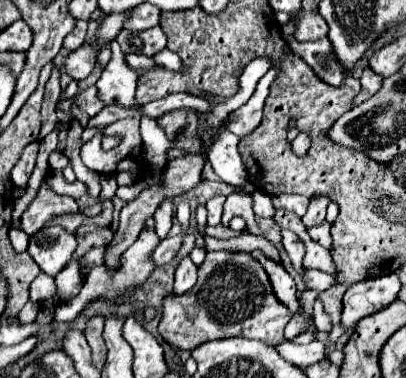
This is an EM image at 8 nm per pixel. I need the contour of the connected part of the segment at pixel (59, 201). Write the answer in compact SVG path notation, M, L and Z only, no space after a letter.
M45 182L41 186L41 192L37 194L37 198L31 202L31 206L27 208L27 212L23 214L21 222L23 222L23 230L31 236L35 232L39 232L49 220L53 220L55 216L61 214L73 214L77 212L77 202L69 196L59 196L55 194Z

